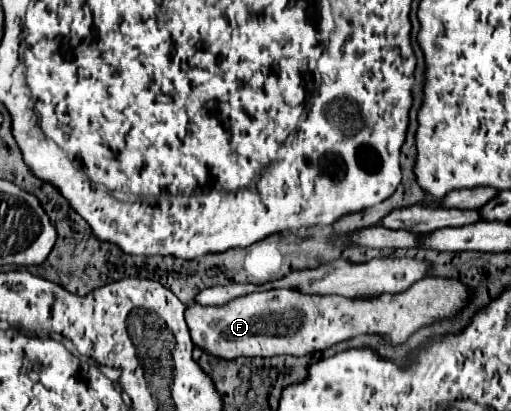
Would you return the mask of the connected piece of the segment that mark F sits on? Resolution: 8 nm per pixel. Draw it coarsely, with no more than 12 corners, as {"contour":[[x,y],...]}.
{"contour":[[428,276],[370,300],[254,292],[192,304],[226,360],[306,356],[358,334],[400,344],[466,304]]}

